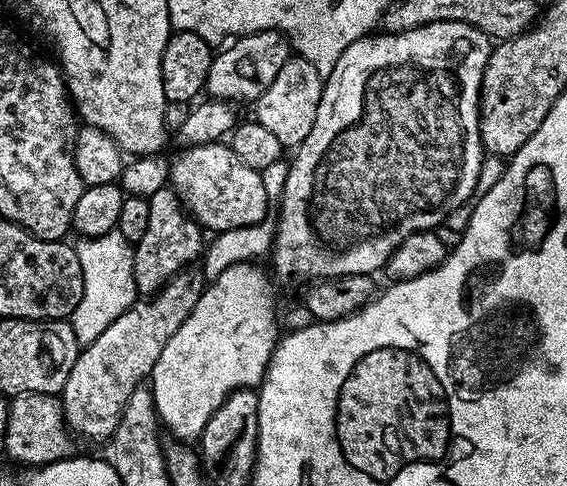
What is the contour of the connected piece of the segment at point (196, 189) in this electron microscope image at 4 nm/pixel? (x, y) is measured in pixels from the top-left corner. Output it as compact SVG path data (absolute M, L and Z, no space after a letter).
M213 141L182 149L177 158L172 158L168 184L202 230L210 229L210 234L216 235L266 220L271 200L264 190L261 173L247 167L235 155L232 144Z

